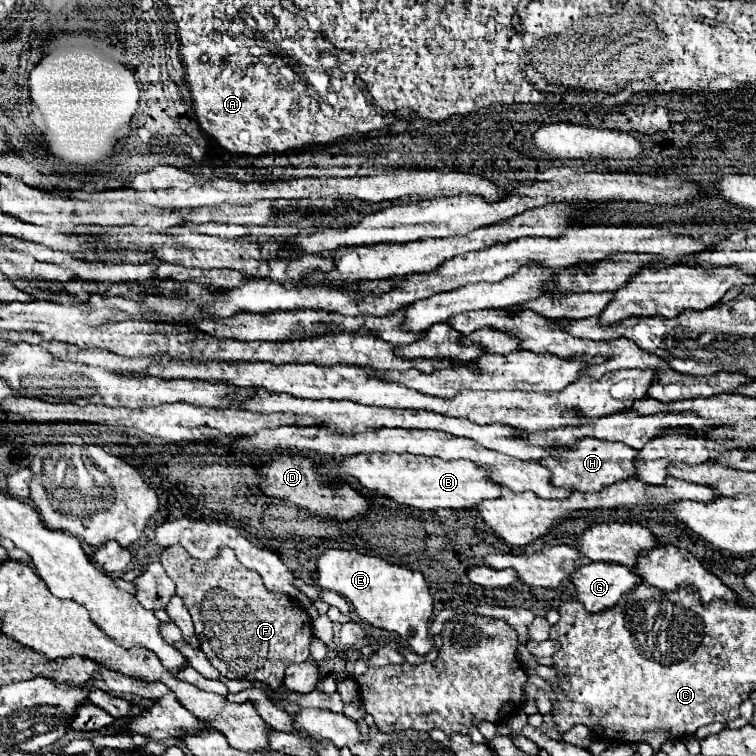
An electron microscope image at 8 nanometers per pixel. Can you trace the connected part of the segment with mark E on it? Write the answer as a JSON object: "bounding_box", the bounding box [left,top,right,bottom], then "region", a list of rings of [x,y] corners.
{"bounding_box":[317,550,433,656],"region":[[[327,550],[317,562],[317,572],[319,586],[347,598],[353,604],[353,612],[361,618],[363,624],[399,634],[401,640],[421,656],[425,656],[433,648],[429,634],[433,596],[421,572],[389,564],[383,558],[359,554],[353,550]]]}

